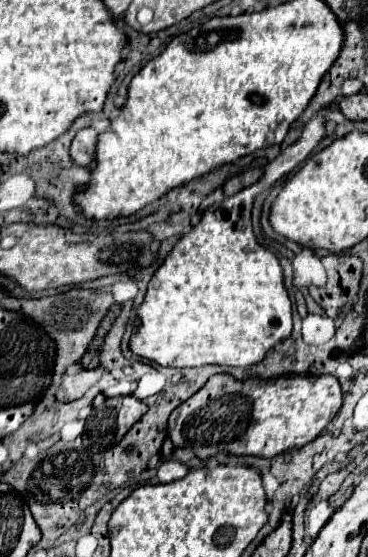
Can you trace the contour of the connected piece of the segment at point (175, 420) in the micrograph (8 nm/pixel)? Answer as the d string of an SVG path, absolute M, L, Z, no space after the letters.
M216 375L206 381L206 385L174 409L168 419L168 437L174 447L186 447L196 457L208 459L216 453L234 453L234 455L256 455L272 459L278 453L288 449L298 449L314 441L338 415L342 409L342 389L336 377L312 377L312 375L284 375L274 379L248 379L236 381L230 375Z

